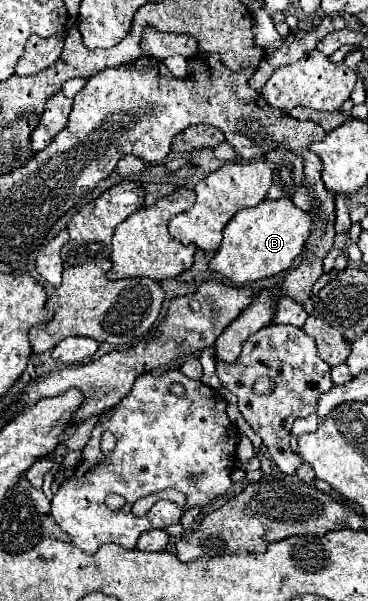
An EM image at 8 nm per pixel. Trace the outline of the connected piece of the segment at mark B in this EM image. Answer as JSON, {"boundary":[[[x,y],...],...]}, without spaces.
{"boundary":[[[290,198],[264,200],[254,208],[244,208],[224,228],[224,240],[208,264],[210,272],[218,272],[236,286],[276,276],[290,268],[292,260],[302,254],[308,238],[310,216],[292,204]]]}

